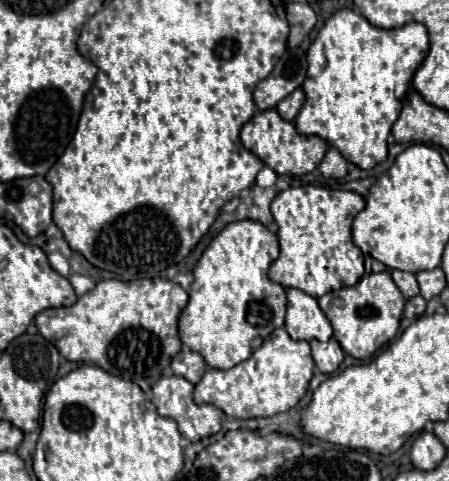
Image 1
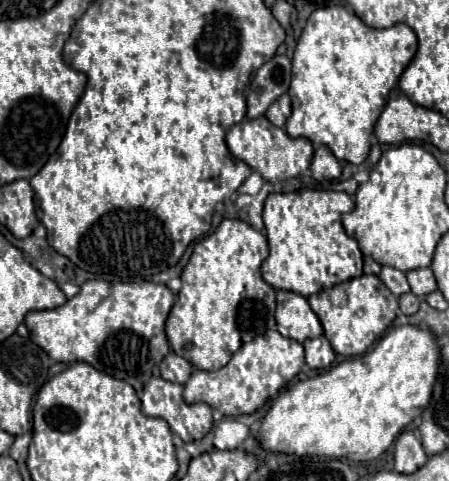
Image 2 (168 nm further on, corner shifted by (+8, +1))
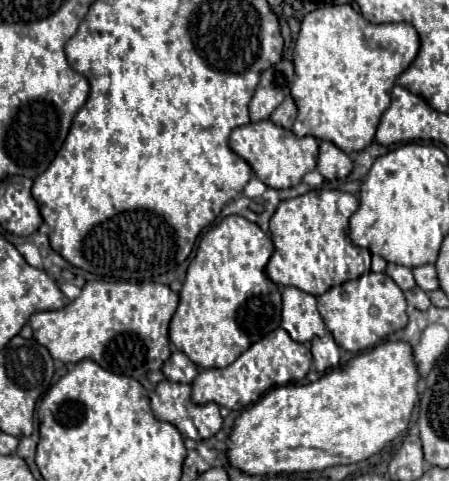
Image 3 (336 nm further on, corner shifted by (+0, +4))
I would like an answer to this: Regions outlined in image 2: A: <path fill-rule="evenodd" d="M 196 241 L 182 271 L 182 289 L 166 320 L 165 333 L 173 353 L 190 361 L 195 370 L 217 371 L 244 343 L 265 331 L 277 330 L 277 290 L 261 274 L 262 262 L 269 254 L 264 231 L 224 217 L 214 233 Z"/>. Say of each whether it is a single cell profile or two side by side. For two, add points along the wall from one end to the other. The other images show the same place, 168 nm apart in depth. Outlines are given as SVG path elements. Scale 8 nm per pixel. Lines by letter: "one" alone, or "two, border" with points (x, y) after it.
A: one

